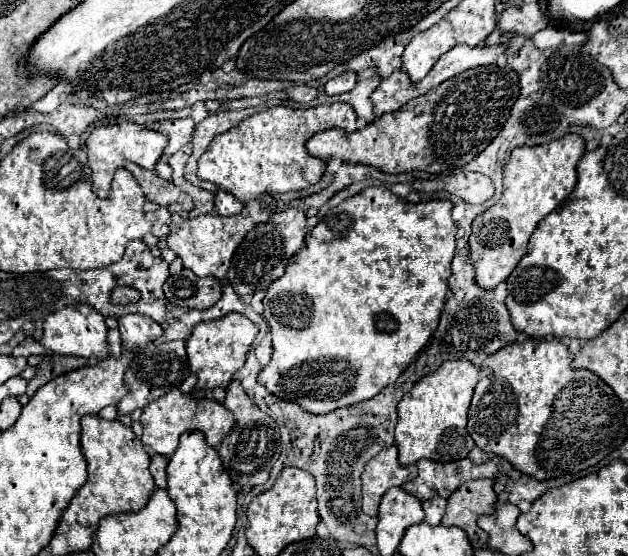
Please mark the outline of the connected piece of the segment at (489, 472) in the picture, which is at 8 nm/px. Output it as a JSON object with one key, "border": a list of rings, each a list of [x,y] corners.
{"border":[[[470,458],[456,462],[434,462],[420,460],[418,476],[412,482],[406,482],[402,488],[414,494],[418,500],[428,500],[434,496],[450,498],[450,494],[468,480],[476,478],[496,478],[500,472],[500,458],[492,458],[486,464],[474,464]]]}

